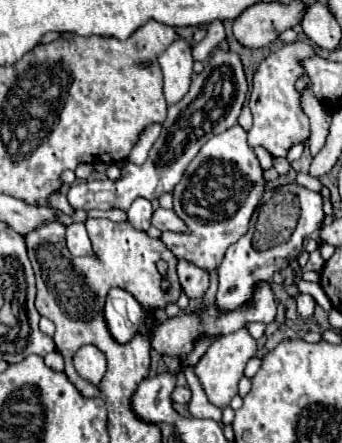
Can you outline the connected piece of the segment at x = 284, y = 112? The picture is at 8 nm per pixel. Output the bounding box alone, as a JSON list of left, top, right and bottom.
[247,41,315,157]

